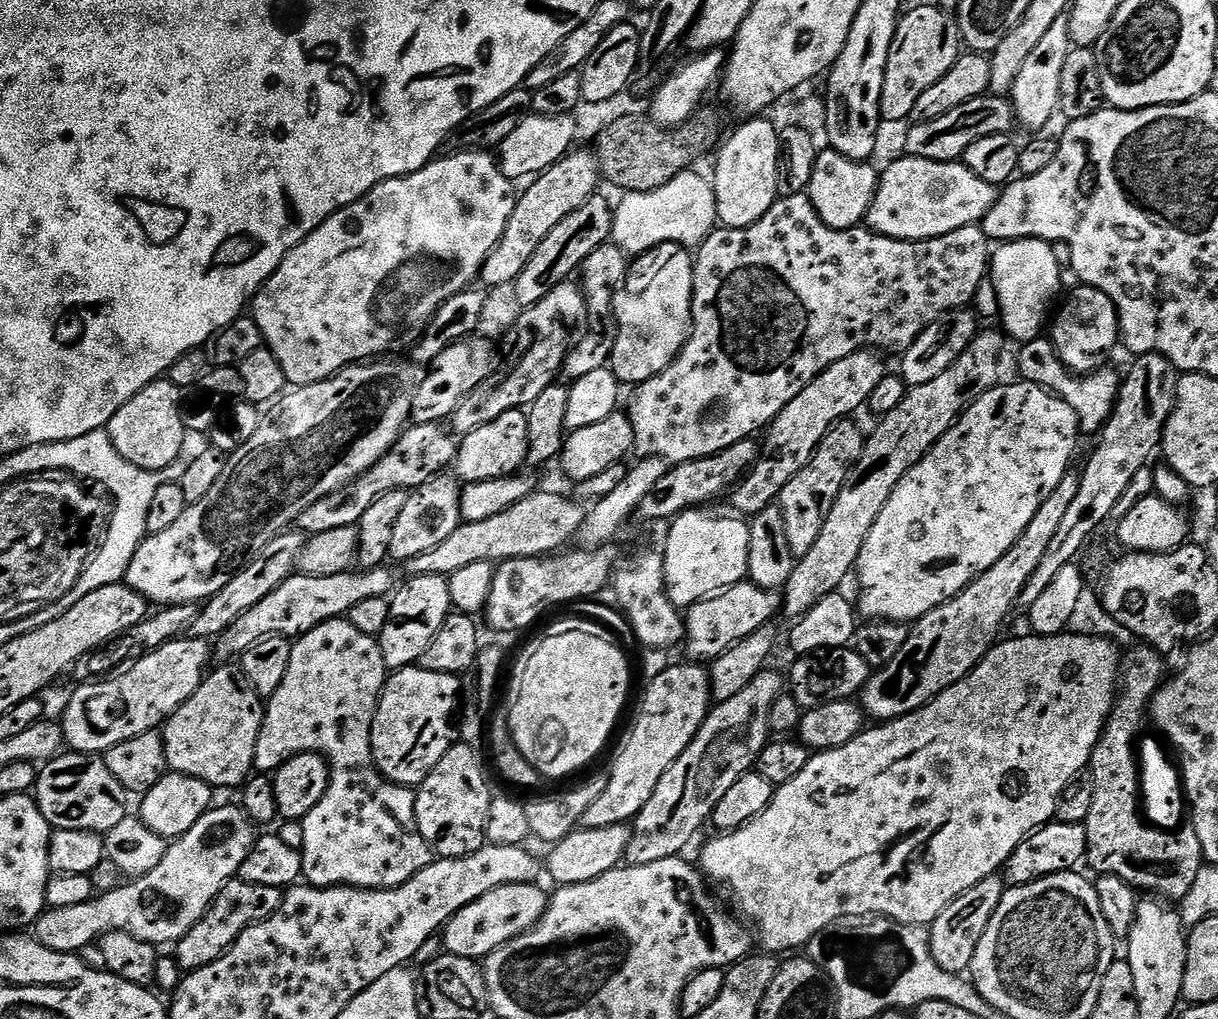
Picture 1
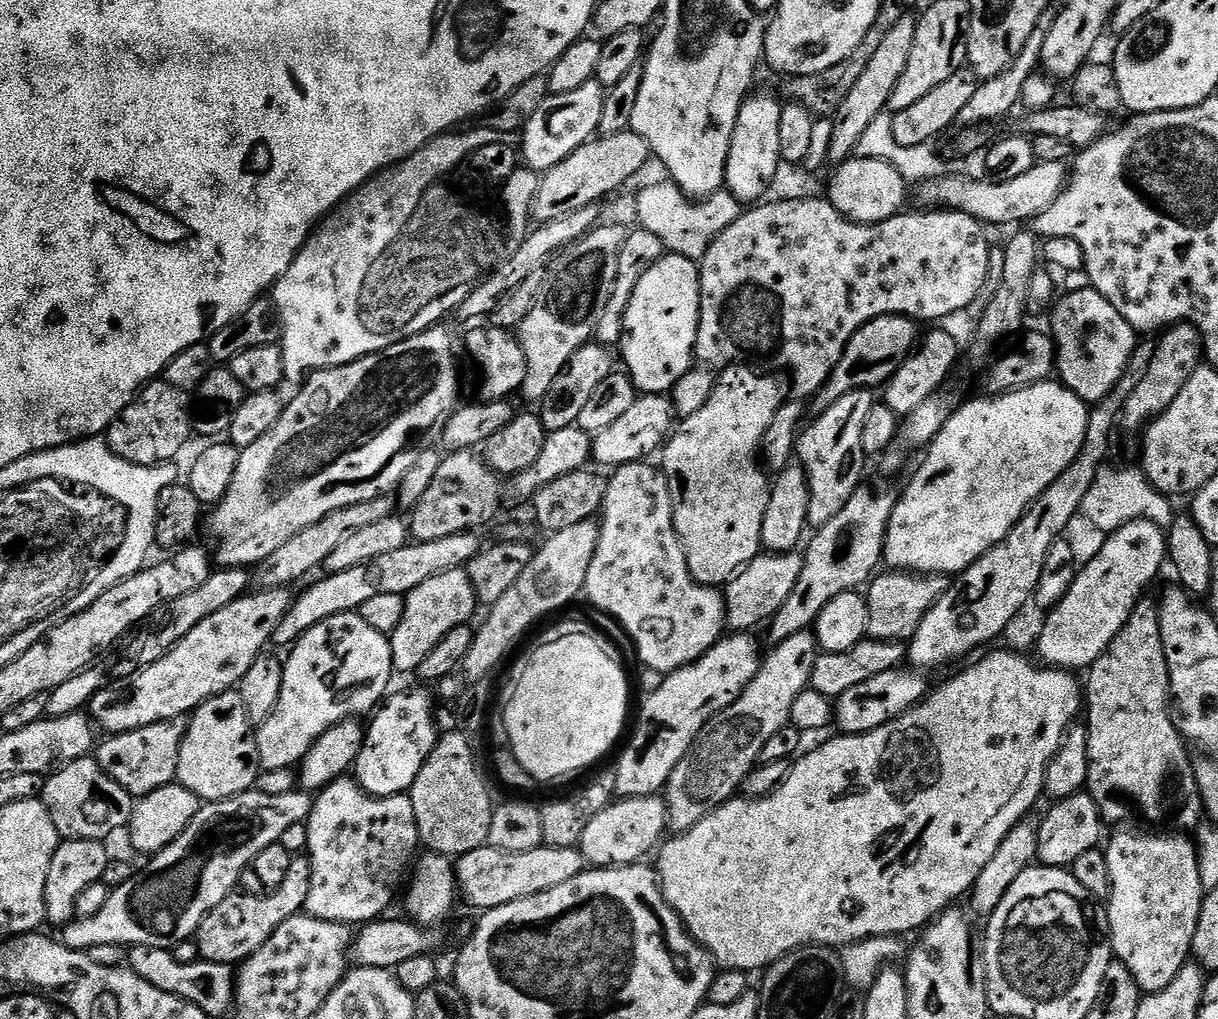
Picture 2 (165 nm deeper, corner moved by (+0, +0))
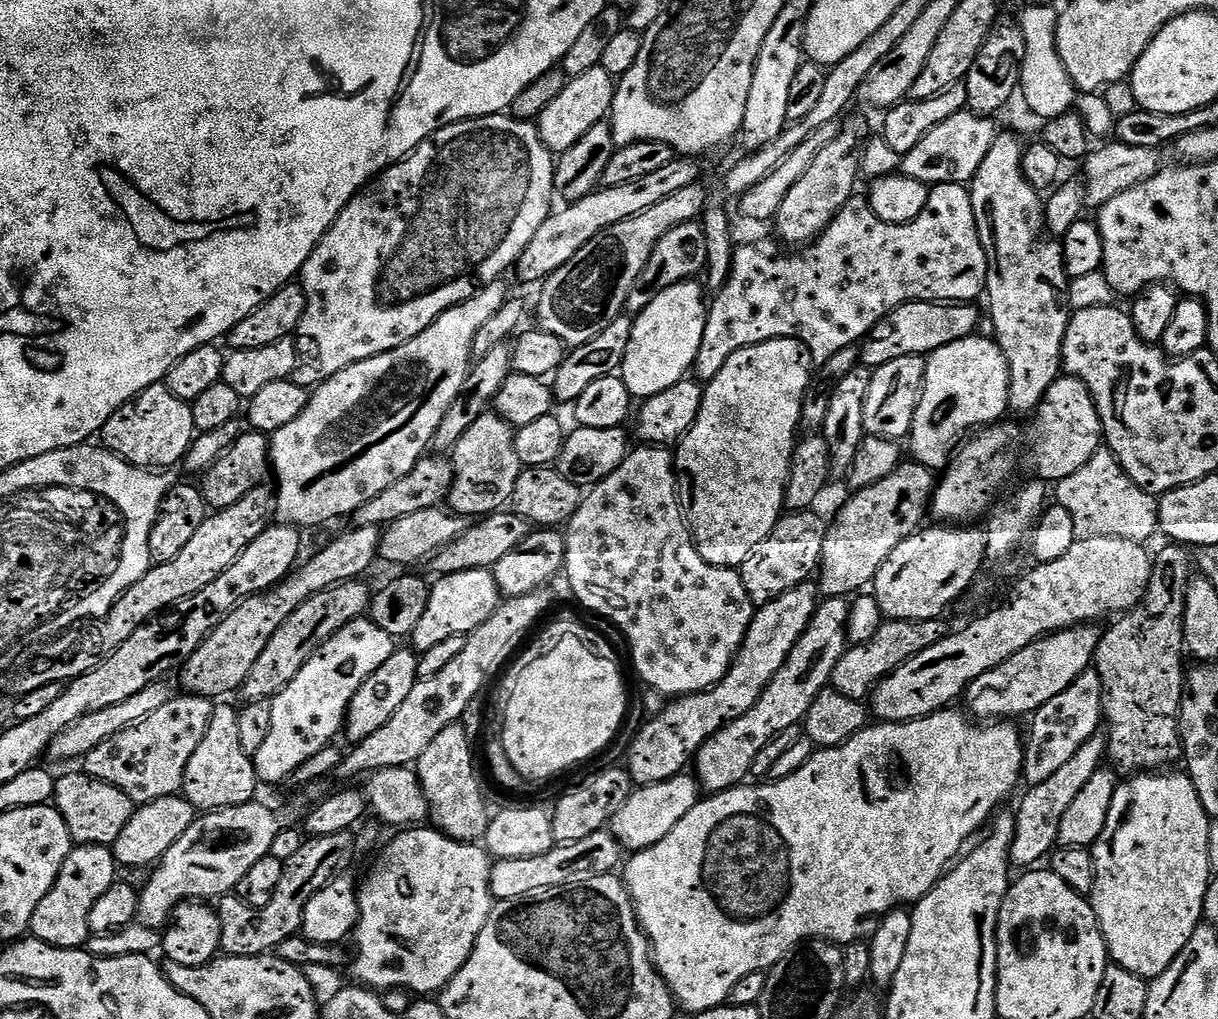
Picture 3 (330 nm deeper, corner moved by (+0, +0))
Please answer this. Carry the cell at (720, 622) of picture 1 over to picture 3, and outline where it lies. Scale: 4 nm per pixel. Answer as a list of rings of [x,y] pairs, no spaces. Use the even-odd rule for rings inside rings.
[[[816,510],[789,511],[780,517],[770,534],[756,547],[754,554],[746,558],[738,571],[746,594],[750,594],[753,605],[759,606],[782,598],[786,590],[794,590],[799,584],[807,584],[817,575],[822,546],[826,542],[829,521],[823,520]]]

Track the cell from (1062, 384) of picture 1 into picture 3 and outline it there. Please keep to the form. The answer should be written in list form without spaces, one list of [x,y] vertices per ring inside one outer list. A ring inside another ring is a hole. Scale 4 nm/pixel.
[[[983,334],[967,336],[958,342],[950,342],[950,346],[942,346],[937,352],[927,357],[927,362],[922,394],[916,407],[910,433],[911,459],[927,468],[943,470],[948,467],[950,457],[957,451],[962,438],[967,437],[973,430],[979,430],[1005,419],[1004,412],[1009,411],[1010,370],[999,344],[995,339],[988,337],[987,340]]]

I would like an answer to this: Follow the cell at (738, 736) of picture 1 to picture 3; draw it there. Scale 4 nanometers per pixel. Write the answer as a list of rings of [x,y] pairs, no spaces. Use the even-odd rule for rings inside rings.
[[[829,596],[817,607],[812,623],[798,638],[794,650],[790,650],[790,658],[774,674],[770,686],[758,698],[758,702],[742,718],[725,724],[708,741],[698,749],[694,757],[694,775],[697,784],[705,793],[715,794],[743,785],[749,779],[754,758],[782,730],[790,730],[790,726],[803,721],[806,710],[810,710],[810,702],[818,698],[823,688],[832,683],[834,666],[838,666],[838,658],[842,658],[848,642],[848,609],[849,601],[842,596]]]

